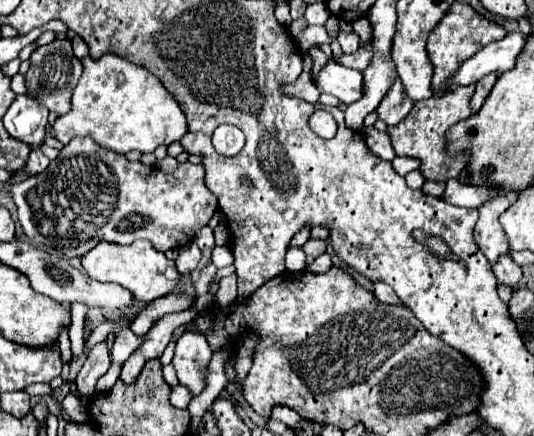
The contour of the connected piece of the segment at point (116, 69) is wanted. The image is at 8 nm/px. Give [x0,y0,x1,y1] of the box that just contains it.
[52,55,188,153]

